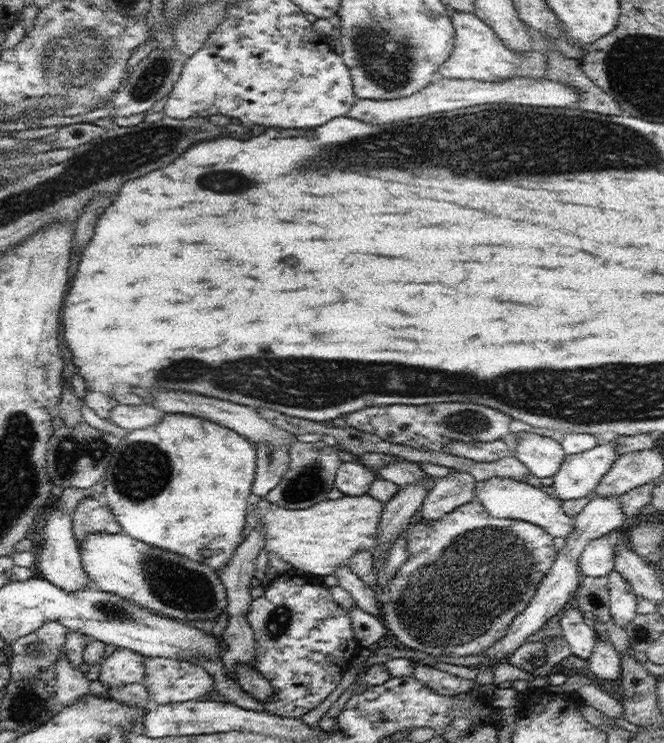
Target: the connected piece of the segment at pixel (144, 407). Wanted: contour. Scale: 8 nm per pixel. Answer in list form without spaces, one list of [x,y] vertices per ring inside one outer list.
[[[144,402],[136,405],[123,405],[118,403],[109,414],[109,421],[133,431],[158,424],[165,415],[163,410],[154,408],[150,403]]]

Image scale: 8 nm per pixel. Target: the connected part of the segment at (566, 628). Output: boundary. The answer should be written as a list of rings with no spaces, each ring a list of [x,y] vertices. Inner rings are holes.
[[[570,609],[560,620],[563,637],[571,646],[571,652],[580,658],[589,660],[594,650],[598,634],[593,626],[584,623],[582,613],[578,609]]]

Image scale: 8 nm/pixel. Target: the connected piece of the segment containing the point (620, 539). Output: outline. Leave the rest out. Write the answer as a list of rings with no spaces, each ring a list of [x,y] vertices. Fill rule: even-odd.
[[[621,528],[591,540],[579,558],[580,574],[596,578],[609,576],[615,569],[615,548],[628,544],[627,531]]]

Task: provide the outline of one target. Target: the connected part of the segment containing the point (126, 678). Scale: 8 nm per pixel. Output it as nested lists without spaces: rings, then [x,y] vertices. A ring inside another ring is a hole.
[[[119,647],[101,664],[101,680],[106,688],[143,682],[145,657],[127,648]]]

